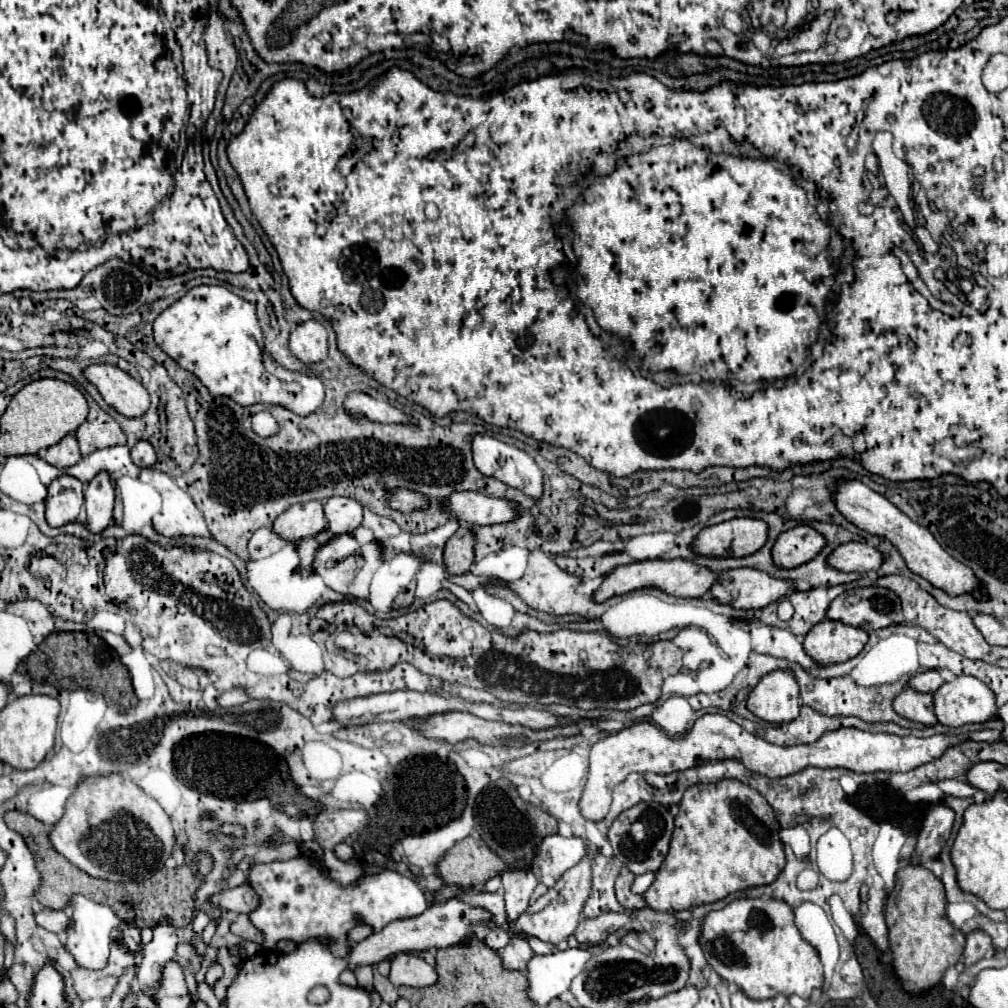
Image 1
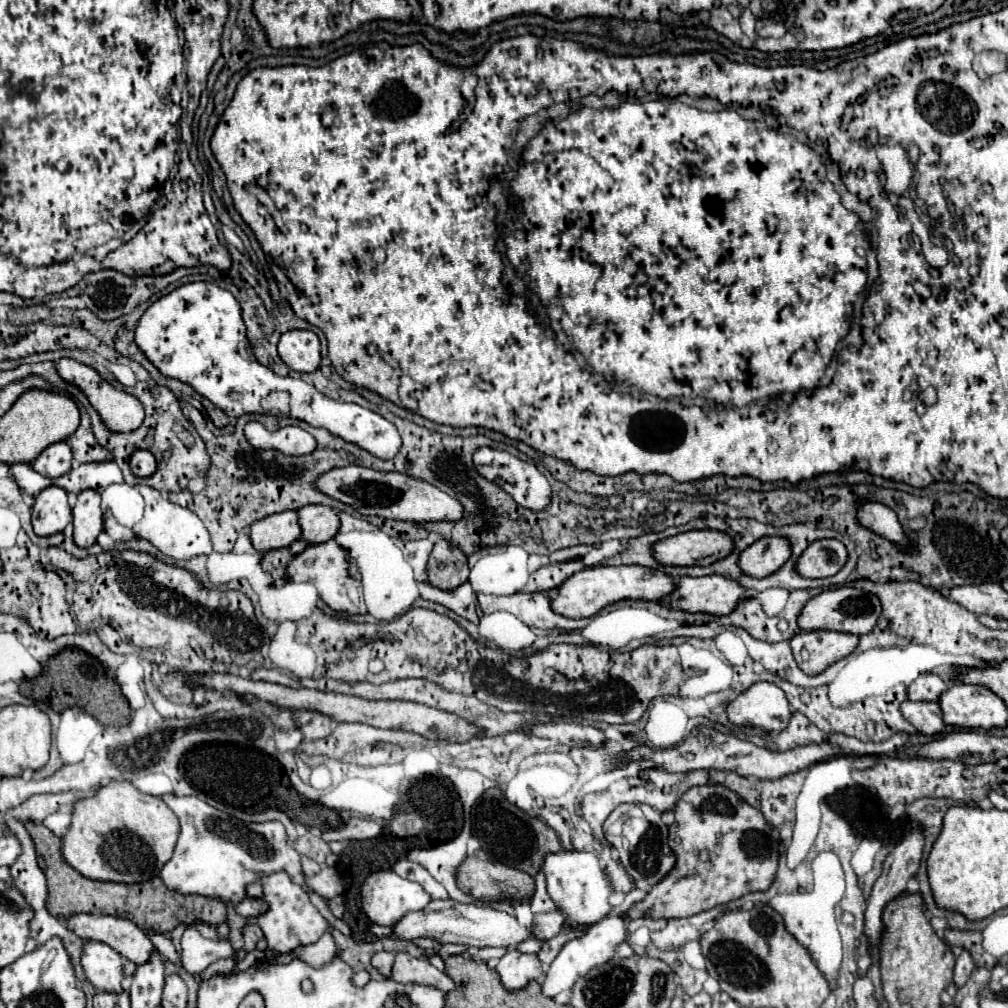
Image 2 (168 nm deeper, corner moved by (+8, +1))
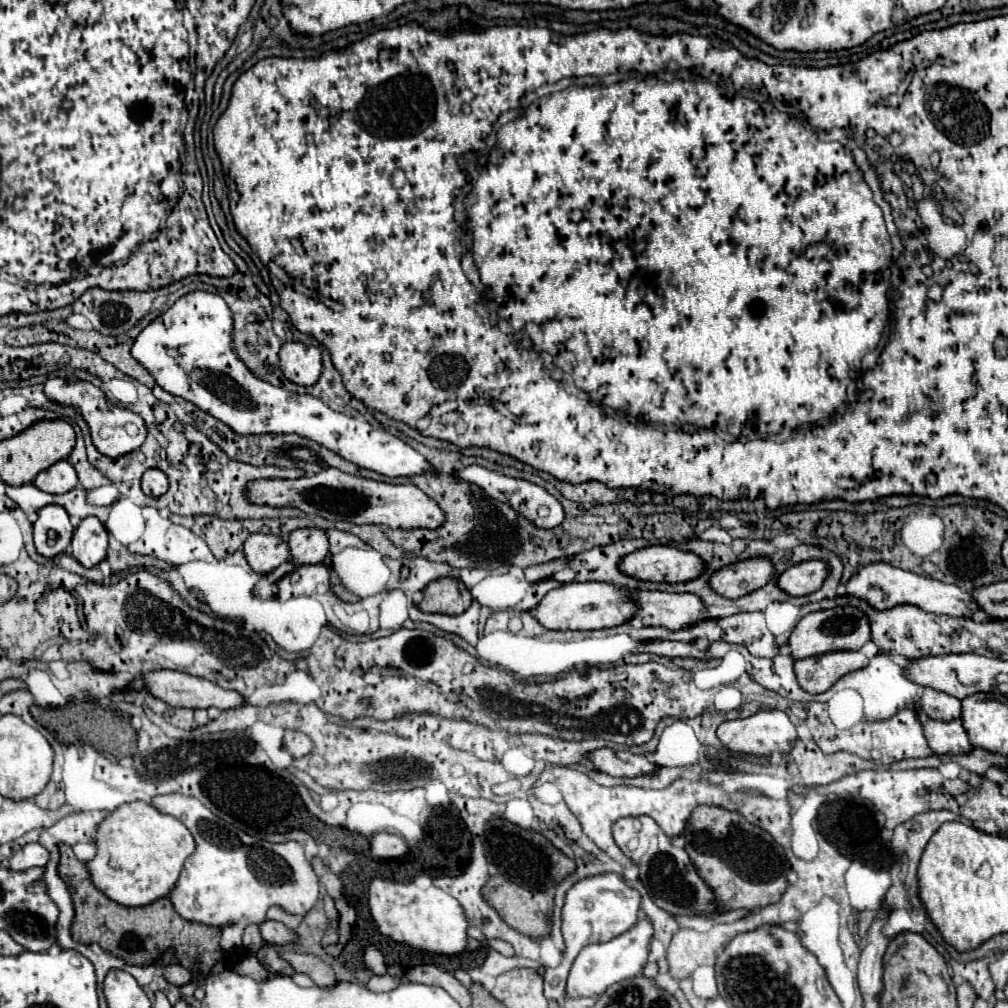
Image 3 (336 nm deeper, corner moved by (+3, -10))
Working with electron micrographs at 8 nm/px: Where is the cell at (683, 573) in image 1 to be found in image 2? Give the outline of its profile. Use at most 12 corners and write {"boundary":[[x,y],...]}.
{"boundary":[[594,565],[570,575],[550,601],[582,619],[624,601],[660,601],[668,575],[638,565]]}

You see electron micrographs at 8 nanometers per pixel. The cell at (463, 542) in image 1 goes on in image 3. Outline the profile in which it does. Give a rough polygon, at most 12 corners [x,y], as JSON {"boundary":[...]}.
{"boundary":[[443,576],[425,588],[423,612],[461,614],[473,596],[469,588]]}

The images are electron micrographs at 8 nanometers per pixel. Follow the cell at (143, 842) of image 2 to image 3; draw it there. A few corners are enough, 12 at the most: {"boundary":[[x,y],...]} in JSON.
{"boundary":[[141,800],[95,832],[91,880],[123,906],[167,896],[195,850]]}

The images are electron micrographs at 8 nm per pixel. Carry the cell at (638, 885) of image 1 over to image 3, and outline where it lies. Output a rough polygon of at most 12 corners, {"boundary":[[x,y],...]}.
{"boundary":[[653,926],[589,944],[575,958],[567,998],[599,996],[641,974]]}

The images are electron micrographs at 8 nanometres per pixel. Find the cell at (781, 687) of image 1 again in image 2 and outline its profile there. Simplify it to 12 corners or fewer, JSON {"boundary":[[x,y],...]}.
{"boundary":[[754,683],[728,707],[738,727],[782,731],[792,713],[774,683]]}

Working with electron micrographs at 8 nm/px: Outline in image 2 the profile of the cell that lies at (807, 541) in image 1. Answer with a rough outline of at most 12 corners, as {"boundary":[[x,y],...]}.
{"boundary":[[762,537],[738,557],[744,575],[766,577],[790,557],[782,537]]}

